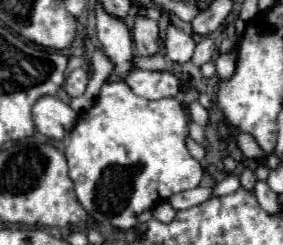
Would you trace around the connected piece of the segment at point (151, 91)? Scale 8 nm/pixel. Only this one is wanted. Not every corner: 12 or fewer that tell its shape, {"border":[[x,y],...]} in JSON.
{"border":[[134,70],[126,78],[134,94],[146,100],[180,92],[170,72]]}

